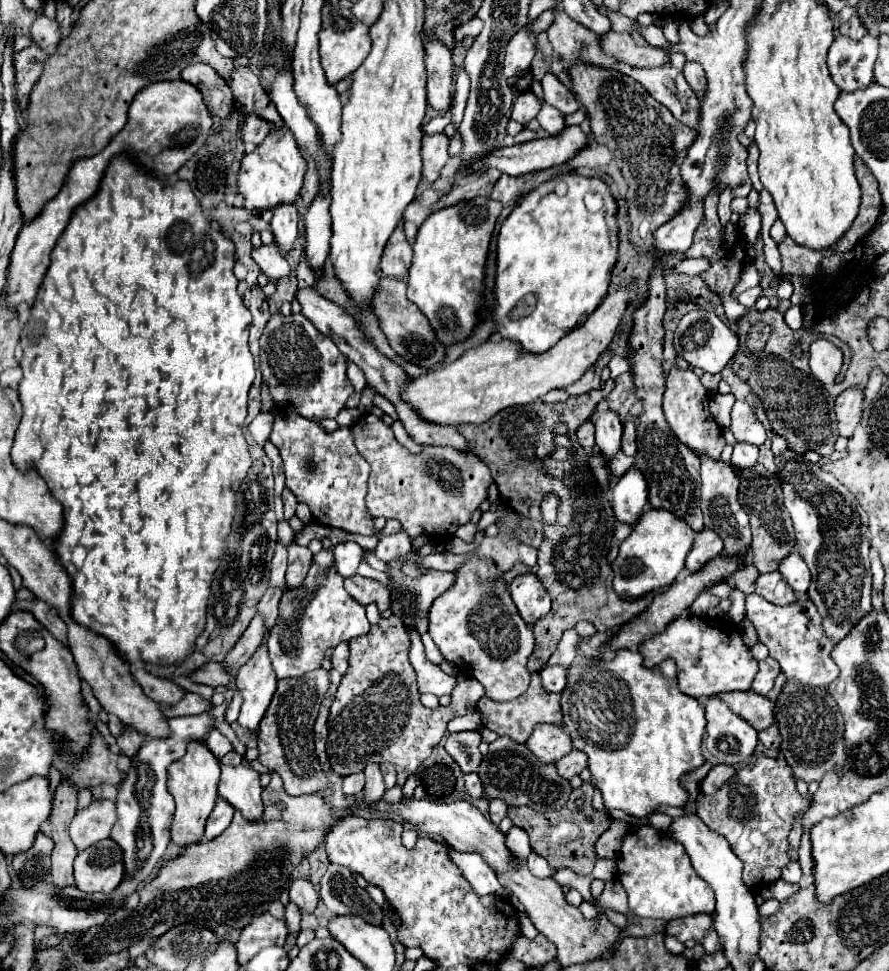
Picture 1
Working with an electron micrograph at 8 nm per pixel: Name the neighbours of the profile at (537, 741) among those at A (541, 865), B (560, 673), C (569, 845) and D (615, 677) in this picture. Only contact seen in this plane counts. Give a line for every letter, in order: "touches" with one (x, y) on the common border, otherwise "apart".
A: apart
B: apart
C: apart
D: touches (569, 735)

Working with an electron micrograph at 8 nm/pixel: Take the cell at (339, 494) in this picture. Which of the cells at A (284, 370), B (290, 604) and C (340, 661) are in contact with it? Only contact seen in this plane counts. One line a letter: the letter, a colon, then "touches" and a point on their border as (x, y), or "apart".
A: touches (298, 415)
B: apart
C: apart

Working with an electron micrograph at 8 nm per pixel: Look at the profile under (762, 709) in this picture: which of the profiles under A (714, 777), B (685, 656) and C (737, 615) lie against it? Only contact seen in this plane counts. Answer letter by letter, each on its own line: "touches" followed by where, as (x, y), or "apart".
A: apart
B: touches (733, 690)
C: apart

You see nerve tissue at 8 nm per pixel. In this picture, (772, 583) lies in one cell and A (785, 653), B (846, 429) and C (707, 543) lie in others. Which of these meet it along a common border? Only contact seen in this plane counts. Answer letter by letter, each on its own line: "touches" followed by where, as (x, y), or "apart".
A: touches (776, 603)
B: apart
C: apart

